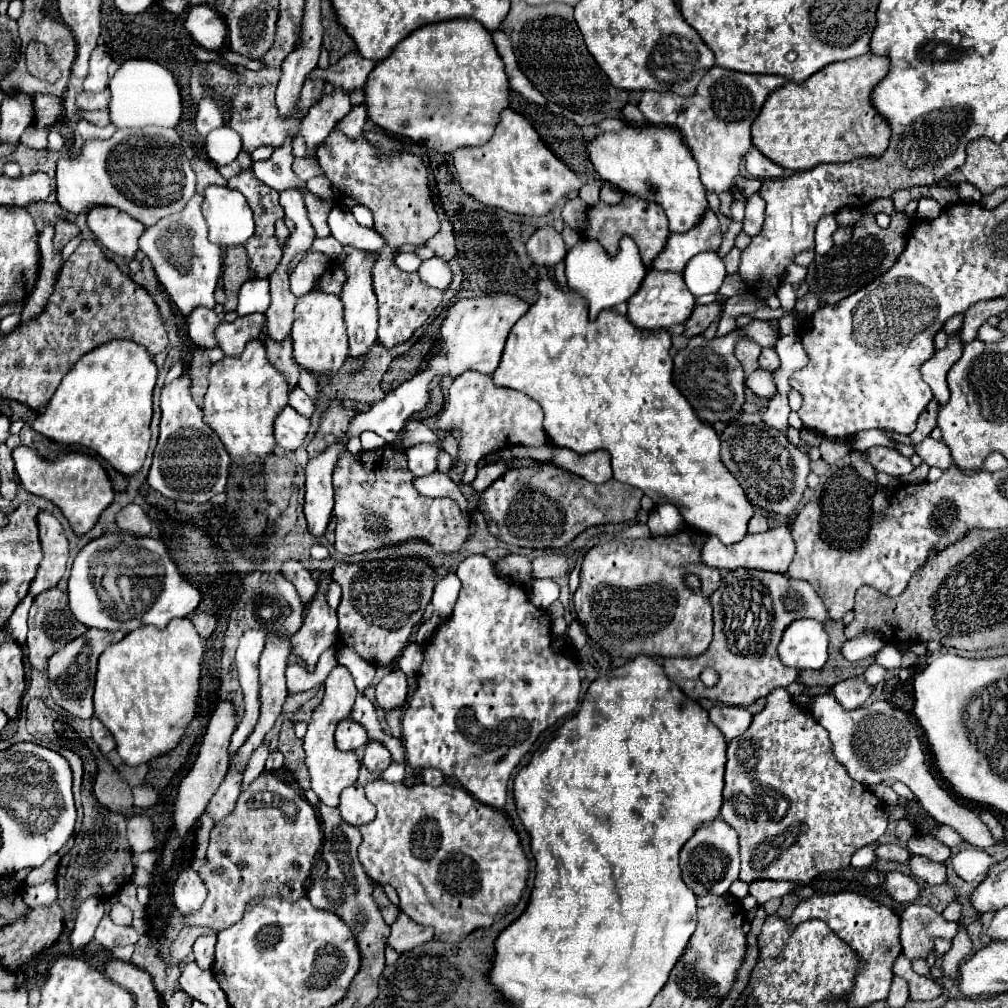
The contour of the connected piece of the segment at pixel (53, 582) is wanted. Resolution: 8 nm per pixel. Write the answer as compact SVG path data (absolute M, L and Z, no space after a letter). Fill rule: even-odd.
M40 513L38 531L40 531L44 559L42 559L42 567L38 569L38 575L34 577L34 583L30 587L30 595L34 595L34 597L46 589L52 589L58 585L58 581L64 577L66 561L68 561L68 539L64 535L60 521L50 513Z

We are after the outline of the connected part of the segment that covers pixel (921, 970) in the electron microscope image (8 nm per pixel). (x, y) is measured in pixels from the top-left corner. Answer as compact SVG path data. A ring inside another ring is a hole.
M915 959L912 963L912 969L917 974L924 976L924 977L934 981L934 983L938 983L938 985L940 985L940 981L938 981L938 979L936 979L936 977L932 977L932 975L930 973L930 968L927 967L927 960Z

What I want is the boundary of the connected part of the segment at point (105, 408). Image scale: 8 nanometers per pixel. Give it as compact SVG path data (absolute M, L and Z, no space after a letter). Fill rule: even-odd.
M110 341L110 343L98 345L94 351L82 355L74 363L74 367L64 375L46 411L36 417L32 429L60 445L82 445L82 447L94 449L116 471L124 475L132 475L144 465L146 451L150 445L150 421L154 415L154 409L152 409L154 383L156 383L156 365L152 357L146 355L146 351L142 351L136 343Z

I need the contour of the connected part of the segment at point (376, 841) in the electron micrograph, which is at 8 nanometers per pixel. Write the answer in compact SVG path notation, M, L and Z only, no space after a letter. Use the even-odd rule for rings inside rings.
M374 781L374 783L368 783L366 785L366 797L370 803L376 805L378 809L378 815L372 823L366 823L362 825L360 829L360 835L362 835L362 843L358 847L358 859L360 863L364 865L366 873L370 875L370 879L378 885L392 885L396 891L398 891L398 897L400 897L400 911L406 913L414 923L422 923L422 925L430 925L430 927L436 927L436 939L438 941L446 941L446 943L458 943L462 941L466 935L470 935L472 931L480 929L480 927L488 927L496 921L496 917L506 909L506 907L516 907L520 897L522 897L522 891L526 889L526 879L528 879L528 869L530 869L530 861L520 845L520 839L512 827L512 823L508 821L508 817L494 809L494 807L488 807L484 803L480 803L478 799L474 799L466 789L458 787L458 785L440 785L440 787L430 787L426 783L420 783L420 785L414 785L414 787L406 787L404 783L388 783L388 781Z

